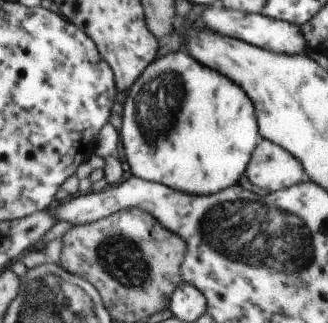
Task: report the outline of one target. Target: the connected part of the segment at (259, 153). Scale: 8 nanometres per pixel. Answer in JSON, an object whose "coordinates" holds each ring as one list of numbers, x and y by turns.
{"coordinates":[[260,139,256,146,245,176,254,190,261,193,274,193,306,180,301,163,265,139]]}

